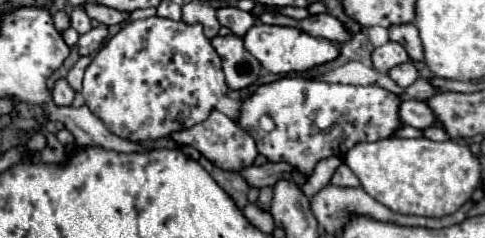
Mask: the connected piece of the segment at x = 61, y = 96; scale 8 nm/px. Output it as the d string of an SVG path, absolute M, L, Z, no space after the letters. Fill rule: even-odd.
M59 78L53 86L53 100L59 104L59 106L69 106L73 102L73 88L67 84L65 78Z

